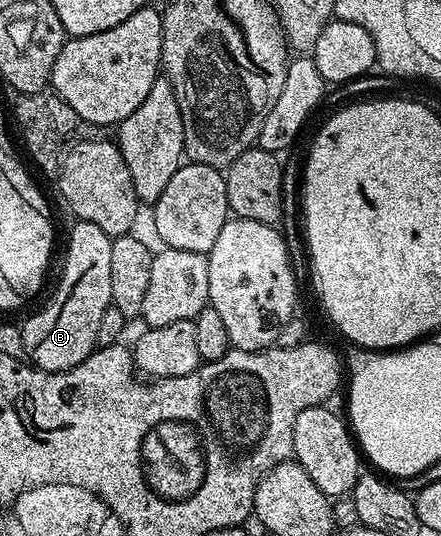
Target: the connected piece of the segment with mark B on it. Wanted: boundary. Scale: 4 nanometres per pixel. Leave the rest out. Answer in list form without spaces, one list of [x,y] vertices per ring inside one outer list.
[[[77,220],[72,234],[68,237],[68,250],[64,253],[64,270],[60,273],[60,282],[52,293],[52,298],[37,311],[33,317],[22,321],[20,334],[24,344],[24,357],[35,368],[47,373],[61,373],[70,371],[70,367],[78,367],[91,353],[96,352],[98,346],[98,327],[102,327],[102,315],[112,305],[112,292],[110,291],[110,247],[113,238],[102,231],[102,227],[89,221]]]

